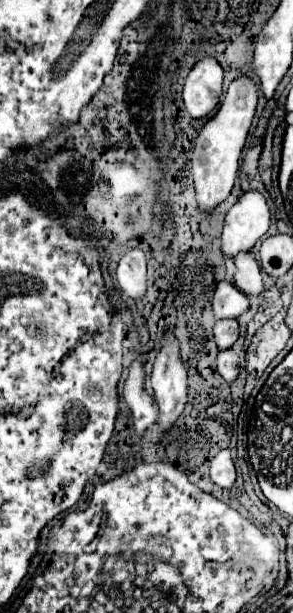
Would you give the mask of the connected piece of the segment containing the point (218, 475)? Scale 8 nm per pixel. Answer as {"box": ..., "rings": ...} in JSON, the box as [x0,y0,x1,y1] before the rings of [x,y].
{"box":[210,449,236,489],"rings":[[[222,449],[210,463],[210,479],[220,485],[222,489],[230,489],[236,481],[236,467],[232,457],[230,457],[230,449]]]}

